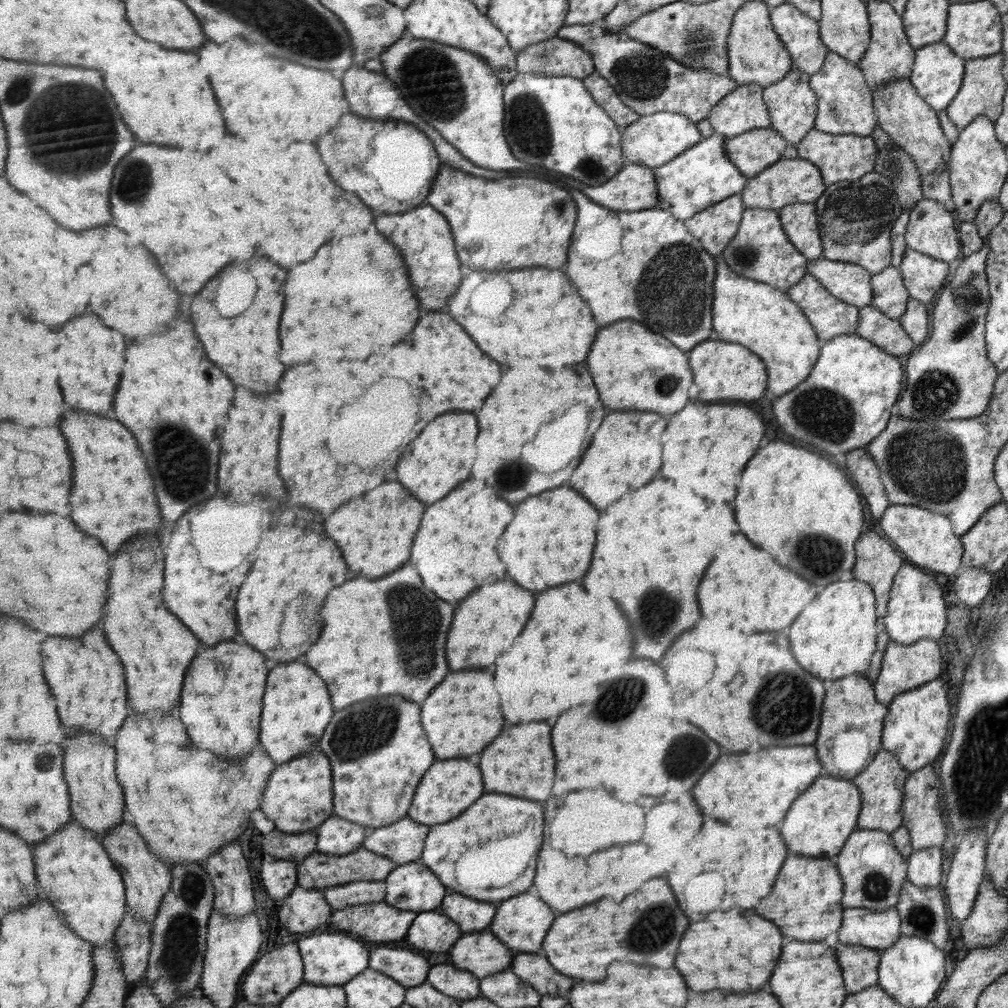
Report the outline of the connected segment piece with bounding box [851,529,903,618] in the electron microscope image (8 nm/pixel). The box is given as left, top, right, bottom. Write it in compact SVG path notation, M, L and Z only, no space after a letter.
M865 530L860 533L855 541L855 560L852 567L851 578L865 582L873 592L875 597L875 614L877 617L883 618L886 610L886 604L889 598L889 592L892 586L893 577L897 570L902 566L902 556L887 540L881 538L879 534L871 530Z

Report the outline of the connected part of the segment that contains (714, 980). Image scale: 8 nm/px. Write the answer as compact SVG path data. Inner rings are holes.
M733 906L727 912L709 912L703 920L693 922L693 926L689 926L689 934L685 934L685 938L681 940L681 954L677 956L677 968L685 974L685 978L689 978L689 988L695 992L705 992L715 988L733 990L733 992L753 992L771 976L771 970L775 968L775 962L779 958L779 946L781 946L781 934L771 922L763 920L753 910L741 910ZM763 946L769 946L769 950L765 952L771 952L771 954L765 964L763 962L757 964L757 960L763 960L761 958L763 954L759 954L757 958L757 954L753 954L751 950L761 950Z

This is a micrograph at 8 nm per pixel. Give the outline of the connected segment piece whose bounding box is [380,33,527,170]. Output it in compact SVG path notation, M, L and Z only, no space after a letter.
M410 34L401 37L391 45L380 58L383 73L397 85L401 99L421 118L433 124L447 141L453 143L471 162L491 170L519 170L521 166L527 168L527 162L515 158L513 149L505 136L504 118L505 103L504 90L506 89L501 77L497 75L495 67L479 53L446 45L445 43L415 38Z

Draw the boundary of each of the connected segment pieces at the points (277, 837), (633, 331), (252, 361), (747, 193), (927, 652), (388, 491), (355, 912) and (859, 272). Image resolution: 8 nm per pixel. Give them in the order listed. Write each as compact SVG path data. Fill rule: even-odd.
M273 830L263 842L263 850L273 854L270 858L283 859L296 862L298 865L317 850L317 834L285 834Z
M621 320L601 328L589 354L589 370L601 390L601 400L613 410L653 410L657 414L681 412L689 402L689 356L669 338L655 334L635 320Z
M253 256L253 274L259 280L259 294L261 298L255 298L255 304L243 312L241 316L223 318L221 314L215 316L215 298L219 288L219 276L217 280L209 282L201 294L195 296L191 314L193 322L197 322L197 334L201 334L201 342L205 342L205 350L209 350L209 358L217 362L233 380L243 386L249 386L257 392L273 392L277 388L277 380L285 374L285 364L281 362L281 338L279 338L279 322L285 308L285 296L281 296L281 290L287 280L287 270L283 270L277 262L263 256Z
M796 156L795 158L781 158L761 172L757 172L755 176L748 177L747 184L739 195L741 195L741 202L744 203L745 209L759 208L777 211L789 204L814 203L825 187L821 181L819 169L812 162Z
M928 638L917 640L909 645L889 640L883 651L879 674L872 683L875 699L887 707L893 697L937 679L943 668L939 652L937 641Z
M385 482L375 490L367 492L365 496L353 500L349 506L335 510L333 516L325 522L325 528L329 530L329 536L341 546L341 552L345 554L345 560L349 562L349 568L353 572L365 578L381 578L399 570L409 560L411 546L421 526L425 510L427 506L421 500L413 498L403 484ZM349 530L351 530L351 542L347 542Z
M372 902L333 911L331 923L339 930L371 942L406 939L417 911L401 910L389 903Z
M823 257L808 260L805 272L813 275L829 294L860 309L873 298L870 273L853 263L830 261Z

